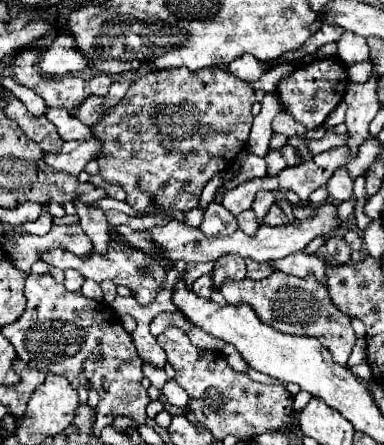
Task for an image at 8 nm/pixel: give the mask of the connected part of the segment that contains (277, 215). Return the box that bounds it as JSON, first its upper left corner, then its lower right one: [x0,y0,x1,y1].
[263,204,289,226]

